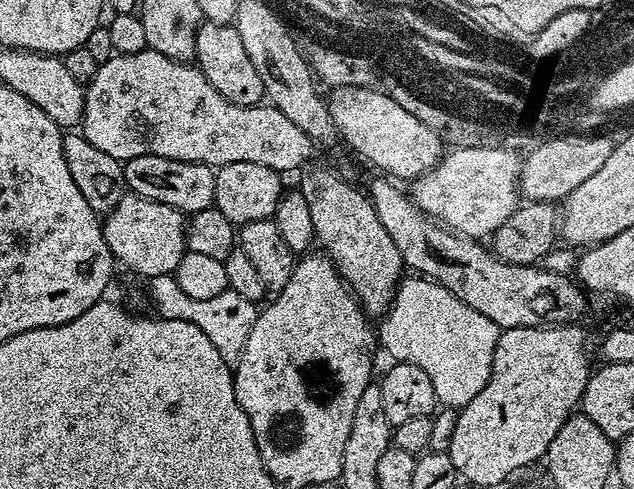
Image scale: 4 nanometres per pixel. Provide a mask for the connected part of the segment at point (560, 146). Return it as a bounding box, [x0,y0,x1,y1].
[519,136,613,202]

